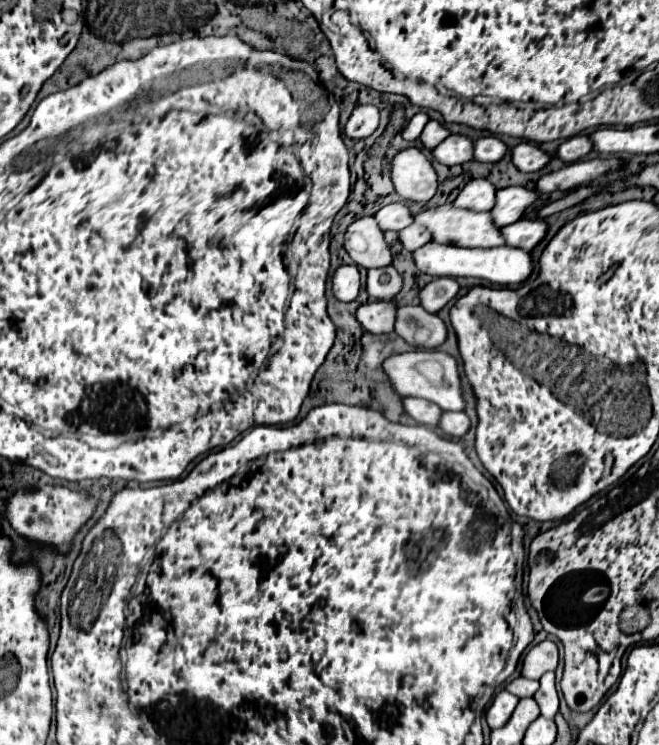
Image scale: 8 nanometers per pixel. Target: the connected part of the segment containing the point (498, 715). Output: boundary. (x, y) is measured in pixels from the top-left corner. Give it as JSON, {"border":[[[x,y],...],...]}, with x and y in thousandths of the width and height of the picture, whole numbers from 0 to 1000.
{"border":[[[760,928],[760,930],[748,938],[745,949],[739,952],[739,960],[736,960],[739,973],[742,973],[745,979],[763,976],[763,973],[772,968],[778,952],[785,949],[785,941],[788,941],[788,938],[781,938],[781,933],[775,933],[775,930],[769,930],[769,928]]]}

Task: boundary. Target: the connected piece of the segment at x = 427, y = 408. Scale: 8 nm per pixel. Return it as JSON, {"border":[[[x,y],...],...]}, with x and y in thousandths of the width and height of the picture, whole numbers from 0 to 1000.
{"border":[[[618,533],[608,538],[615,557],[621,557],[624,562],[630,562],[639,570],[651,570],[660,573],[666,565],[666,546],[645,538],[645,536],[633,536],[633,533]]]}

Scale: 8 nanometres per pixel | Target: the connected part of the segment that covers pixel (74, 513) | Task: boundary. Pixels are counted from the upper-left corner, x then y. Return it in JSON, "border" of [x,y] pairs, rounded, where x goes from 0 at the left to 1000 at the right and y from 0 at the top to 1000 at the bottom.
{"border":[[[68,651],[53,659],[26,659],[11,672],[11,697],[29,718],[47,726],[77,729],[93,740],[102,740],[111,718],[138,694],[144,678],[147,672],[132,659],[105,659],[99,654]]]}

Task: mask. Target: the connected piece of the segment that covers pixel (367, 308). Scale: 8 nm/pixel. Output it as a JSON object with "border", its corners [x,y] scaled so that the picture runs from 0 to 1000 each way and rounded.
{"border":[[[596,401],[554,407],[542,412],[539,428],[557,447],[566,447],[566,450],[593,447],[596,431],[599,431],[599,407]]]}

